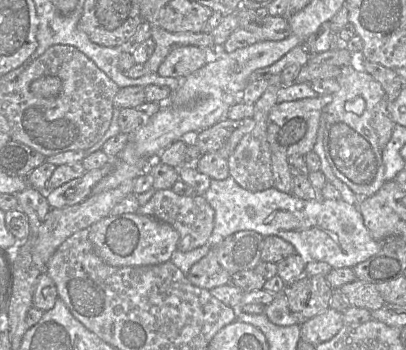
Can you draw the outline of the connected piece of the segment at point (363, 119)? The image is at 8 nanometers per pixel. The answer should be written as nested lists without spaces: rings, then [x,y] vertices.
[[[352,66],[338,67],[341,67],[341,73],[335,79],[339,90],[332,96],[323,96],[329,98],[329,103],[324,107],[323,147],[334,175],[345,183],[360,201],[376,194],[385,183],[385,166],[372,119],[376,105],[386,93],[381,84],[366,71],[355,70]]]

